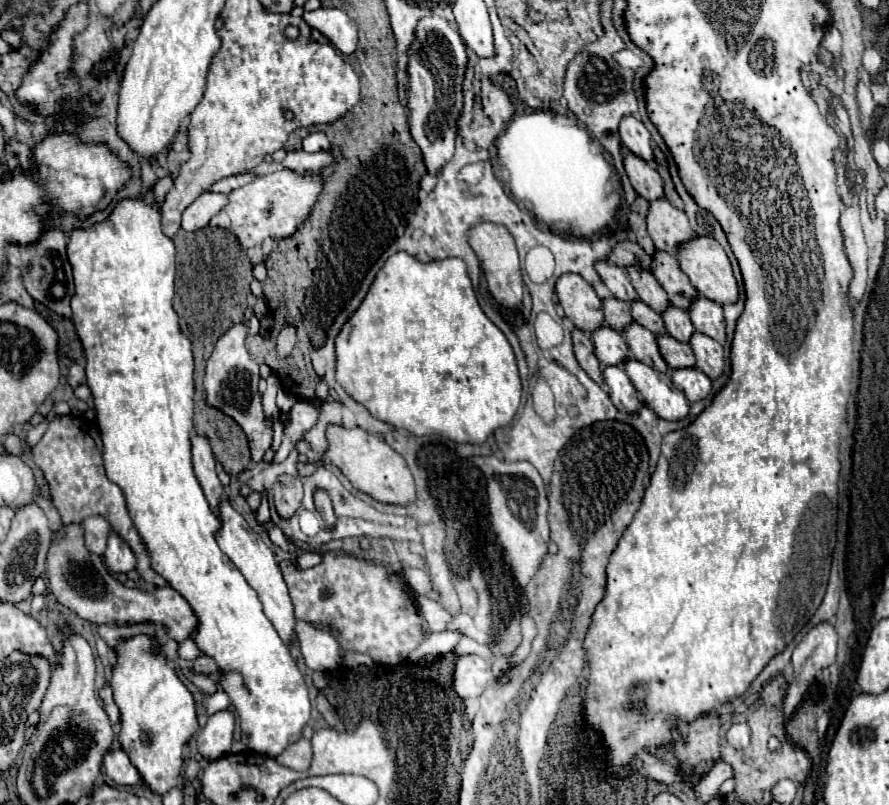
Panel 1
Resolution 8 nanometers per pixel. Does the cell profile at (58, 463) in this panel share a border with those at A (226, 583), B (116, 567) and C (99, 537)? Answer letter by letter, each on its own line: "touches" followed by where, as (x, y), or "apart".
A: touches (128, 513)
B: touches (127, 545)
C: touches (103, 517)

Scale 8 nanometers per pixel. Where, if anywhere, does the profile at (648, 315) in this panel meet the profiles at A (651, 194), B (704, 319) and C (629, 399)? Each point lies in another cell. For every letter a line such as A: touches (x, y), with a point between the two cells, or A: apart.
A: apart
B: apart
C: apart

